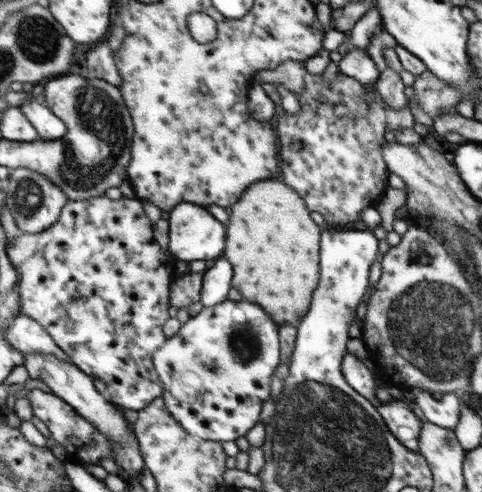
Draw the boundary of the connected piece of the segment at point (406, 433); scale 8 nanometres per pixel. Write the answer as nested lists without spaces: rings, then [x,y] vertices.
[[[393,400],[393,402],[382,402],[376,405],[381,411],[381,415],[388,423],[389,431],[406,448],[414,452],[420,452],[420,436],[424,421],[420,419],[417,413],[414,413],[404,400]]]

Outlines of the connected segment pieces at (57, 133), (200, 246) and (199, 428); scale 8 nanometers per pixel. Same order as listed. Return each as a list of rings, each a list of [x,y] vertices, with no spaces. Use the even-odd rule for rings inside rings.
[[[27,98],[19,108],[30,124],[33,124],[39,139],[55,141],[66,135],[66,123],[58,115],[55,115],[48,106],[43,106],[34,98]]]
[[[194,203],[177,204],[168,216],[169,222],[169,252],[183,260],[191,263],[193,260],[205,260],[213,263],[220,254],[224,252],[224,242],[227,240],[227,232],[224,232],[224,224],[218,222],[217,217],[211,212],[206,212],[204,207]]]
[[[231,298],[213,307],[203,307],[196,316],[182,323],[178,333],[154,354],[154,366],[165,389],[165,404],[186,432],[202,440],[230,442],[246,436],[260,420],[262,404],[270,396],[270,378],[280,364],[278,326],[274,321],[261,305]]]

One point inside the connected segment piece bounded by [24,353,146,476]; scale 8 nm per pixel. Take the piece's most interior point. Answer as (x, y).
(66, 381)

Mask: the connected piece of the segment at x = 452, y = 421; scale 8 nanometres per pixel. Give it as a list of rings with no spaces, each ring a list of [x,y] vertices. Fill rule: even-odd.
[[[419,391],[414,401],[426,421],[454,430],[459,421],[460,403],[453,392],[448,394]]]

